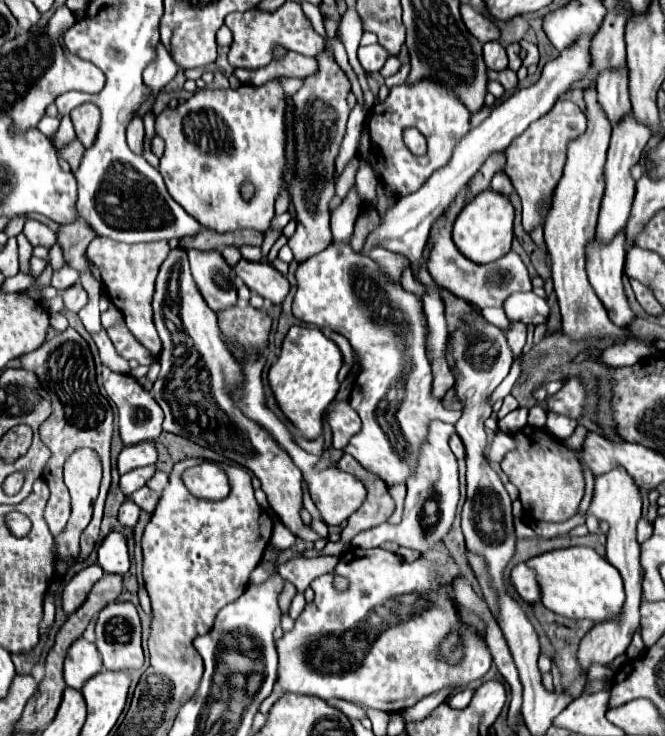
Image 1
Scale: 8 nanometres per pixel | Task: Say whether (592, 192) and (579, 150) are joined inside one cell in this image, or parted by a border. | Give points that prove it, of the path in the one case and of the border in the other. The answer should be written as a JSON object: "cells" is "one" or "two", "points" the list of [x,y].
{"cells":"one","points":[[578,171]]}

